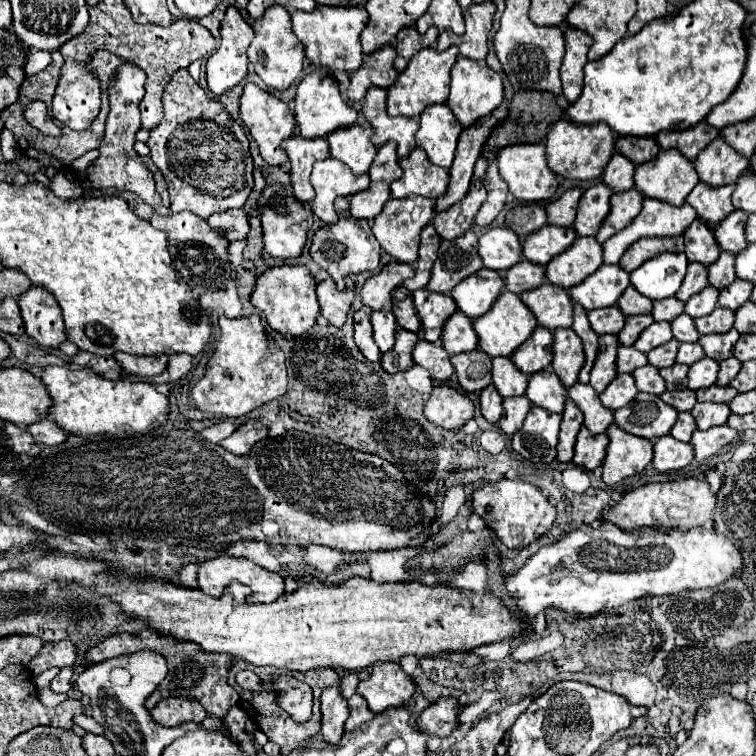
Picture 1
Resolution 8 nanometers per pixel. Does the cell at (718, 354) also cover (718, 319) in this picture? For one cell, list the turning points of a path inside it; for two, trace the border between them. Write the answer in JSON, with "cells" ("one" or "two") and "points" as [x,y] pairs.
{"cells":"two","points":[[700,335],[714,333],[722,334],[725,332],[730,332],[731,328],[734,327]]}

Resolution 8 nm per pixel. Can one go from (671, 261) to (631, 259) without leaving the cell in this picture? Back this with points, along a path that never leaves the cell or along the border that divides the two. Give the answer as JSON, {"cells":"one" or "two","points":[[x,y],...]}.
{"cells":"two","points":[[630,273],[639,268],[643,262],[647,262],[647,260],[653,259],[663,252],[684,251]]}

